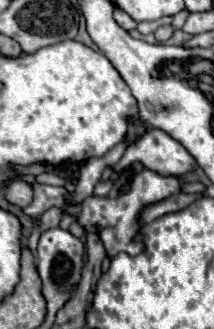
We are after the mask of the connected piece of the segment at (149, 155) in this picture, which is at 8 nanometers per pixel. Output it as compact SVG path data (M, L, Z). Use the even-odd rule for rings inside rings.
M158 128L146 130L146 134L142 134L134 144L130 144L126 154L113 170L118 172L126 170L134 162L142 162L144 168L166 176L182 176L196 166L188 150Z

